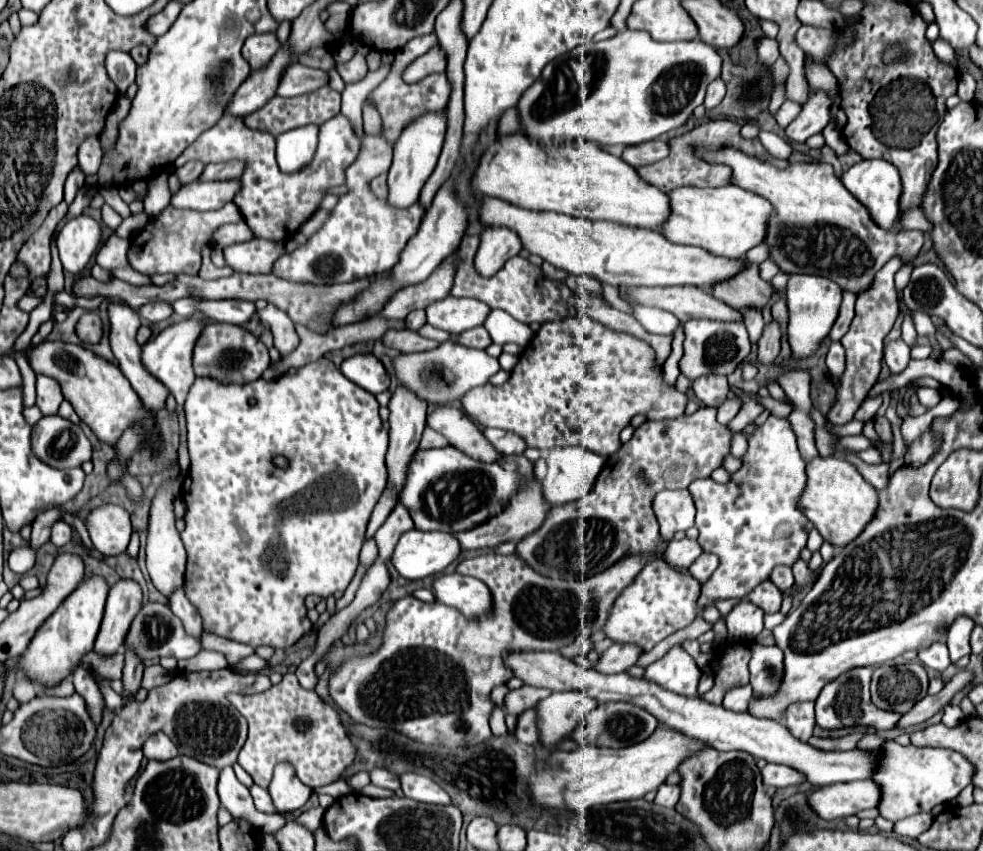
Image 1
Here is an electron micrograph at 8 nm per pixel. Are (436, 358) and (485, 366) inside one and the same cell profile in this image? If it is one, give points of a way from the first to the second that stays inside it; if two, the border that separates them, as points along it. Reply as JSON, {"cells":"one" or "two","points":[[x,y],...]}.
{"cells":"one","points":[[463,366]]}

